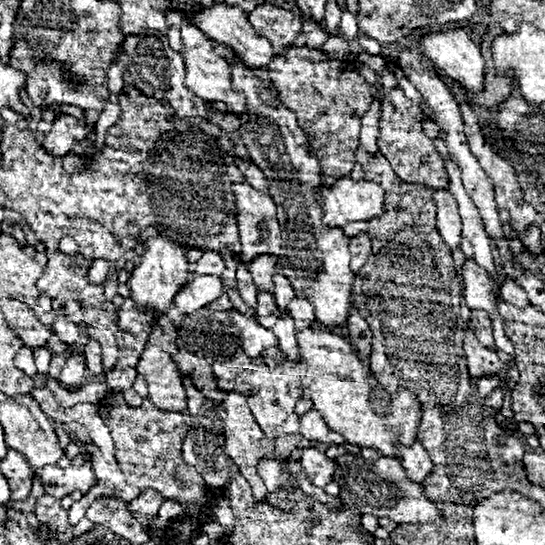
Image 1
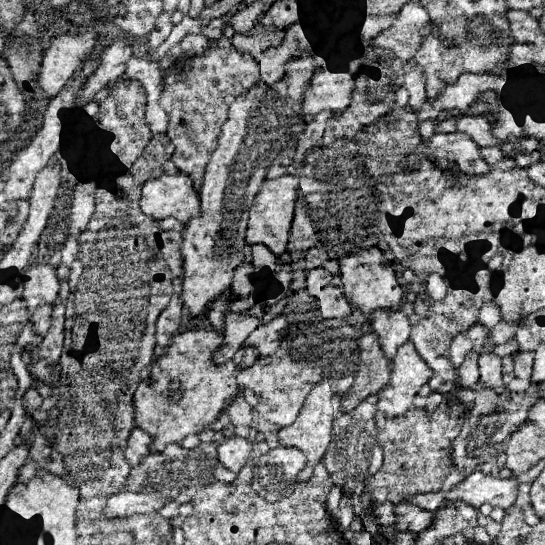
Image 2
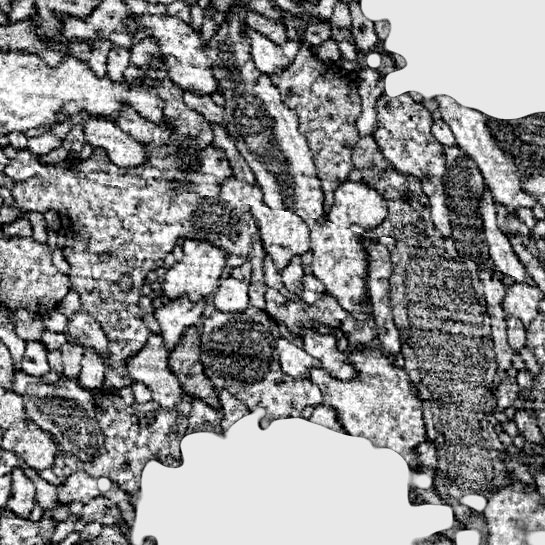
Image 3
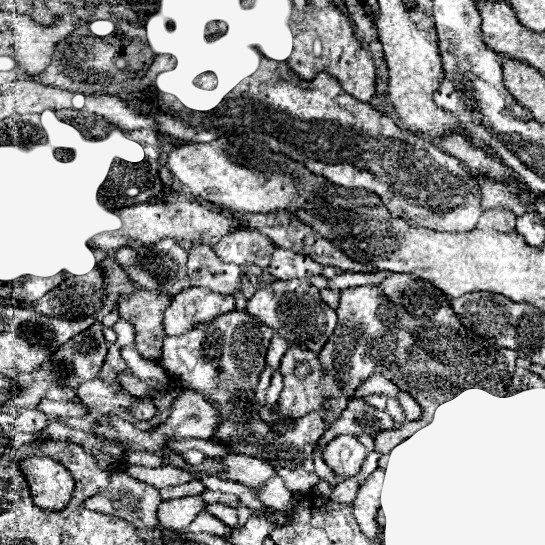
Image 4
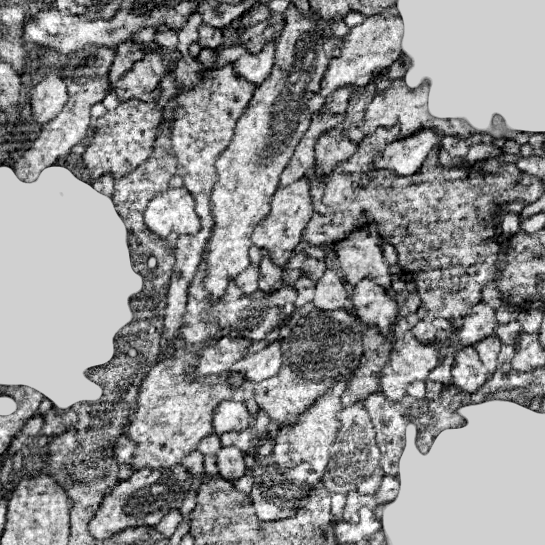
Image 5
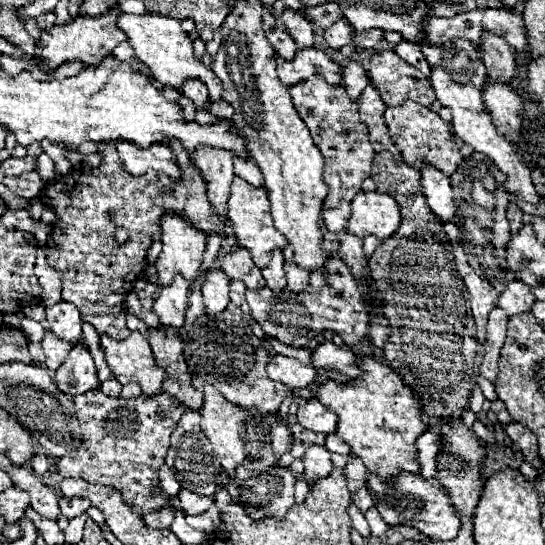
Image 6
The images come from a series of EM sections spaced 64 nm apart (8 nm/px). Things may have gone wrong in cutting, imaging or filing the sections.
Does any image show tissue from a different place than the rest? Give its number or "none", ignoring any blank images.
4

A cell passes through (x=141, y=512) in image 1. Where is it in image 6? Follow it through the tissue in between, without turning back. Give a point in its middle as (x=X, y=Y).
(x=160, y=520)

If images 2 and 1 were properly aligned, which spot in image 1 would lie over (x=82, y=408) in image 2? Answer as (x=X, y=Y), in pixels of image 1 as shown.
(x=475, y=422)

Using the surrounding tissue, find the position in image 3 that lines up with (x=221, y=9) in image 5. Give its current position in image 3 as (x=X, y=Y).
(x=308, y=5)

